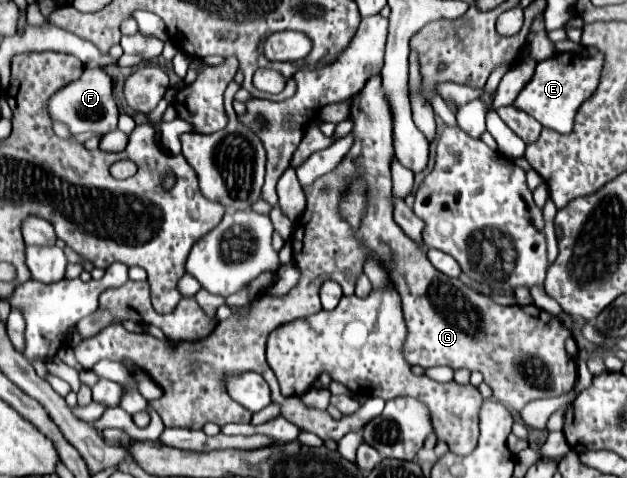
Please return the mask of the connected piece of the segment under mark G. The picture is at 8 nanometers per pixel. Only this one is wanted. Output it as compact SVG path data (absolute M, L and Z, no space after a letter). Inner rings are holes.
M372 76L372 80L362 88L351 107L349 117L354 120L351 131L354 144L350 152L332 172L318 178L304 190L308 206L292 236L294 260L302 270L302 280L290 294L284 298L270 298L262 294L256 302L250 304L246 318L240 318L240 308L234 308L236 314L232 318L218 322L214 332L198 342L162 342L150 334L128 332L120 324L108 326L100 334L82 340L74 348L80 366L84 370L92 370L100 360L134 360L164 390L162 398L152 400L152 406L160 414L164 426L190 430L202 430L206 422L214 422L218 426L250 422L252 413L244 407L234 407L235 402L228 396L226 376L236 376L250 370L260 372L272 388L272 400L282 406L282 416L288 422L296 424L300 430L314 432L322 440L340 440L350 430L360 432L362 424L378 416L386 402L378 397L366 398L358 412L342 416L342 420L332 420L328 412L306 408L300 398L284 398L280 394L276 376L264 358L266 338L274 328L290 320L320 312L322 306L318 292L326 280L338 282L344 294L354 294L356 276L362 272L366 254L372 252L376 260L386 262L388 266L392 260L392 278L402 296L404 318L408 326L404 356L412 366L478 370L484 374L484 382L492 388L494 398L502 402L512 414L520 414L520 410L530 400L558 397L568 392L574 386L578 374L578 346L572 332L560 322L558 316L544 312L534 304L500 306L488 296L462 284L460 278L444 276L394 222L390 200L390 158L394 156L392 118L382 94L380 76ZM354 174L364 174L370 184L368 212L356 236L338 216L338 200L344 190L344 178Z

